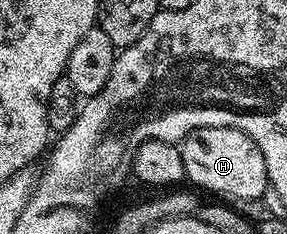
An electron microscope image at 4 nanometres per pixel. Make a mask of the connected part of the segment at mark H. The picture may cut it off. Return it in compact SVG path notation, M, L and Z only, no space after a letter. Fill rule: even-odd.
M223 126L200 128L180 141L179 147L183 154L185 180L193 183L194 185L190 185L194 189L206 188L209 194L216 194L218 197L236 202L262 199L266 188L270 187L267 166L263 162L263 154L259 146L255 146L252 138L239 130Z

